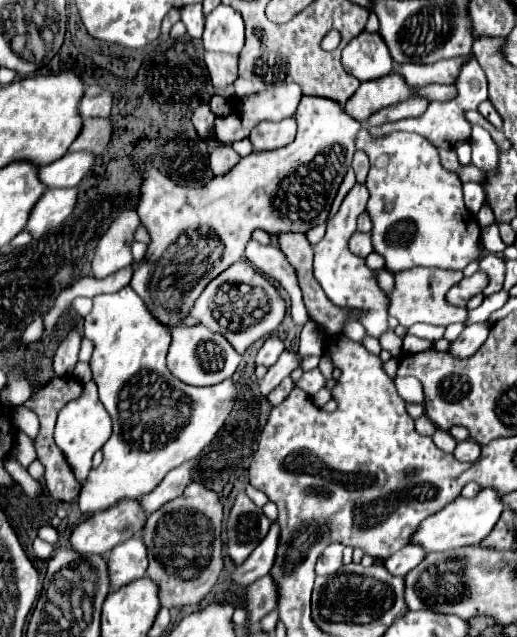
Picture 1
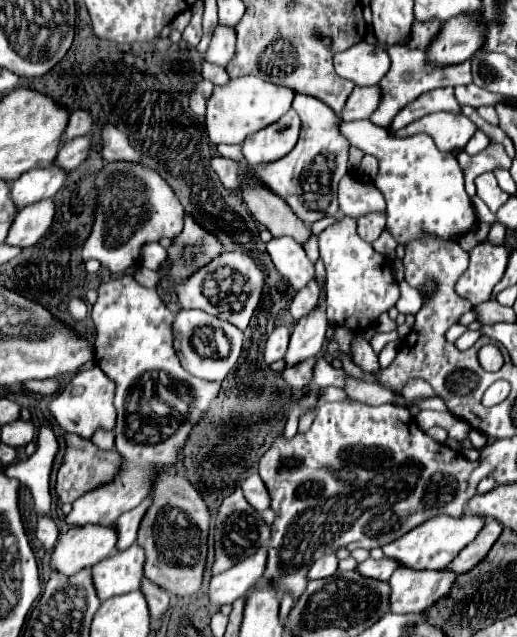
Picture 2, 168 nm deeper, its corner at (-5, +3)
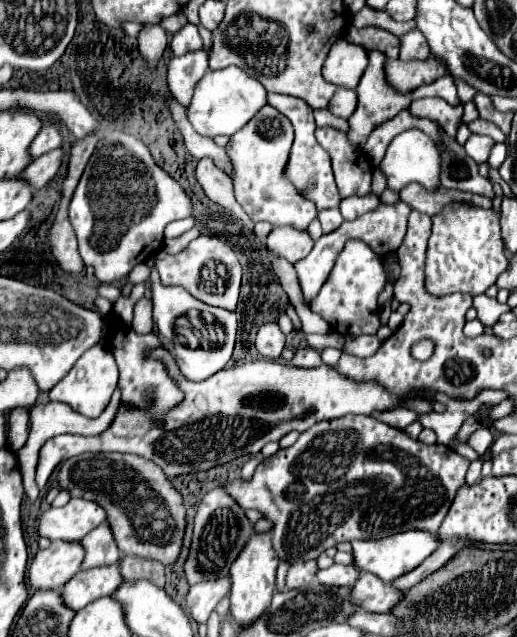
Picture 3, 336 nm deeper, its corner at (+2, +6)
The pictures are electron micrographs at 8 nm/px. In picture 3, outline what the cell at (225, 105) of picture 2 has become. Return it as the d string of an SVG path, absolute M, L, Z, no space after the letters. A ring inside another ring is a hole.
M228 66L224 70L210 70L196 84L192 104L188 106L188 120L194 126L194 130L202 136L208 138L214 138L218 134L232 136L240 128L244 128L268 104L266 96L268 92L264 90L264 86L238 66Z

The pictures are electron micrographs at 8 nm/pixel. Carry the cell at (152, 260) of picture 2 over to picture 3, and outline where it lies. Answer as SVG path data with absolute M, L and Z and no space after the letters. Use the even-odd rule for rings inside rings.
M156 268L150 272L152 300L154 300L154 332L170 348L172 356L184 378L206 380L208 376L222 370L232 358L236 340L236 314L224 308L214 308L192 298L184 288L164 288L160 284ZM196 318L198 320L188 320Z

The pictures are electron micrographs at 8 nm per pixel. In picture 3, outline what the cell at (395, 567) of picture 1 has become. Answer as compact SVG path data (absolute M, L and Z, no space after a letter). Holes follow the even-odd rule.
M332 564L326 570L318 572L318 582L328 584L328 586L352 586L356 584L356 578L360 576L360 570L356 564Z

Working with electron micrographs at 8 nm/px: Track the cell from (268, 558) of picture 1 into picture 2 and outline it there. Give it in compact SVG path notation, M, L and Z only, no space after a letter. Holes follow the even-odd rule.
M261 547L253 557L241 561L229 571L211 577L209 581L209 601L215 607L231 605L235 599L243 597L257 581L261 581L267 561L267 549Z

